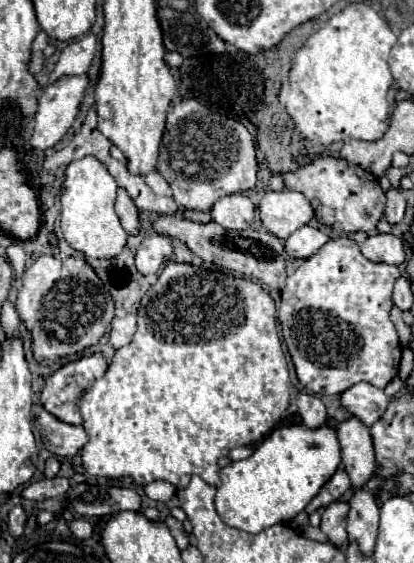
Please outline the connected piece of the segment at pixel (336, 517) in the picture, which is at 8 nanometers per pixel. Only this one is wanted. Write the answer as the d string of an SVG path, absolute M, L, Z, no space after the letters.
M334 501L322 513L320 529L328 535L330 543L336 547L340 547L342 543L348 541L348 533L346 533L348 509L350 509L350 505L346 501Z

